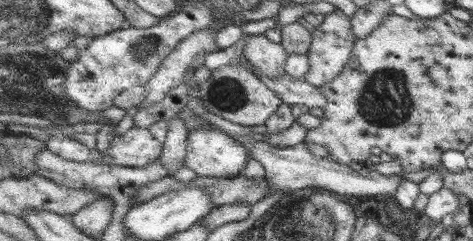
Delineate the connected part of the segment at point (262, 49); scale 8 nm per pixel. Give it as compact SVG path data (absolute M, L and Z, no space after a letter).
M264 34L251 35L243 50L248 65L267 77L283 74L288 56L288 50L282 44L271 42Z

